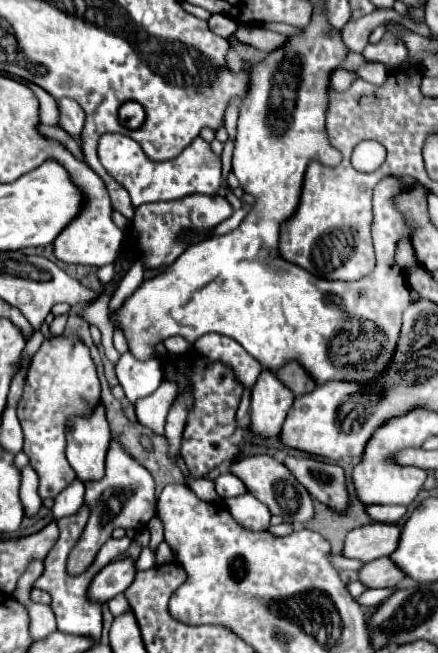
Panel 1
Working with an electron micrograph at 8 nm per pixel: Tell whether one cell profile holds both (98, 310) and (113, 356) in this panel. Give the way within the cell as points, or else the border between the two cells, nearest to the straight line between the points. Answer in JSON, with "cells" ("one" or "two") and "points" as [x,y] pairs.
{"cells":"one","points":[[107,344]]}

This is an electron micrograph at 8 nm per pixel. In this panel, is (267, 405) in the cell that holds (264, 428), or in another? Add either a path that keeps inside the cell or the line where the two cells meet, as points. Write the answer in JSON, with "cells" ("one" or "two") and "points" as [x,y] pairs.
{"cells":"one","points":[[263,417]]}

